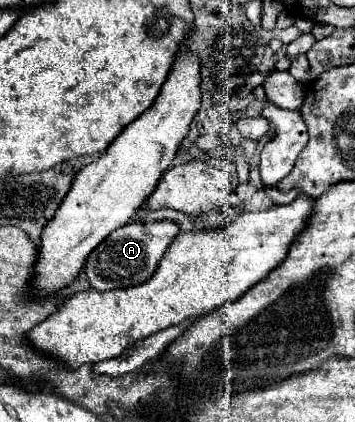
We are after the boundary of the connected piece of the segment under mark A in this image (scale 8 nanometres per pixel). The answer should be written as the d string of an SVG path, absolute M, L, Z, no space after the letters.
M167 219L149 221L149 223L127 223L119 229L115 229L87 257L85 273L89 277L89 283L97 291L111 291L111 289L133 287L133 285L145 283L147 279L151 279L151 275L159 267L163 253L167 253L171 241L175 241L179 231L181 231L179 225L175 225L175 221L167 221Z

